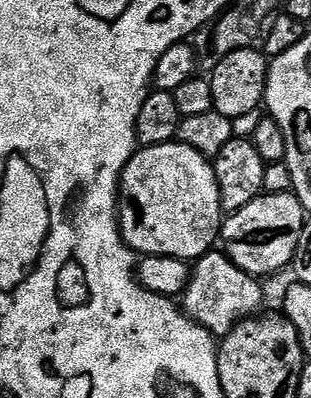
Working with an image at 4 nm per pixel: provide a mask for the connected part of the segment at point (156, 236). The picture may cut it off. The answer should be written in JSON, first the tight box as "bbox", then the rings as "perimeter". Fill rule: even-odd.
{"bbox":[118,140,224,260],"perimeter":[[[177,140],[165,142],[159,146],[141,147],[135,154],[130,157],[130,162],[124,168],[120,179],[120,197],[118,199],[118,228],[122,231],[122,240],[134,251],[138,256],[172,256],[173,258],[185,258],[187,260],[197,260],[204,255],[211,253],[215,249],[216,243],[219,241],[222,233],[222,224],[224,221],[224,211],[222,209],[222,201],[220,200],[220,188],[218,181],[214,175],[214,168],[211,159],[200,156],[200,152],[196,152],[196,148],[188,148],[184,143]]]}

